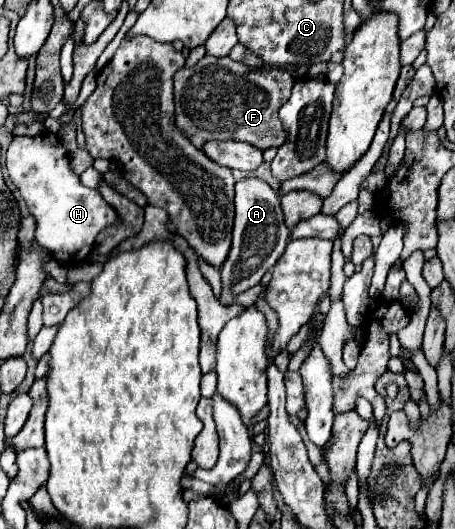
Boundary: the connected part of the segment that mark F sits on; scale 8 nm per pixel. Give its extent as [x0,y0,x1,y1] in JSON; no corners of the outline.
[175,56,293,150]

